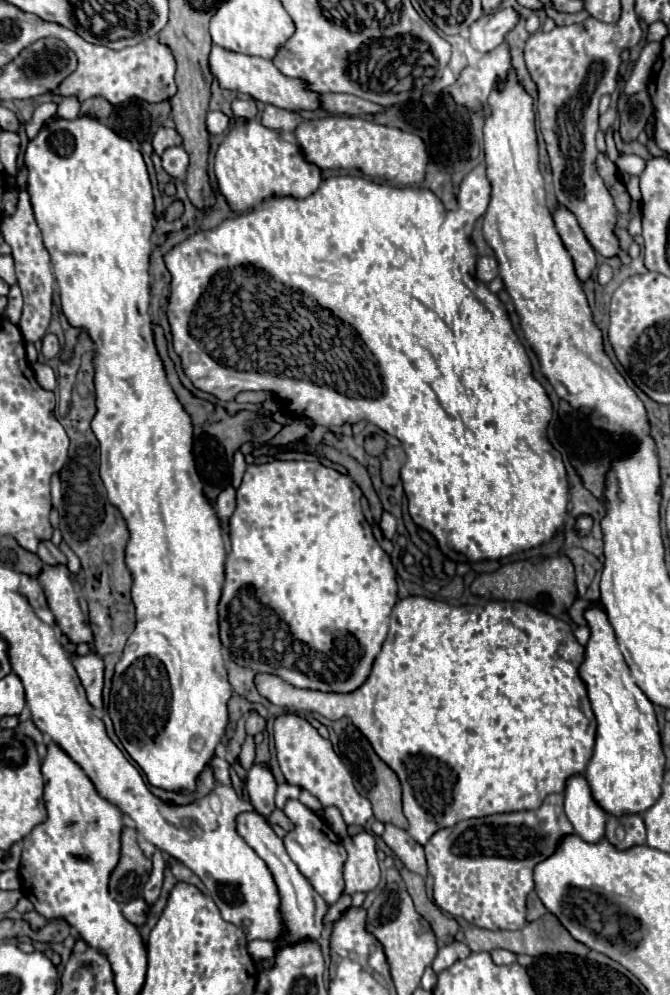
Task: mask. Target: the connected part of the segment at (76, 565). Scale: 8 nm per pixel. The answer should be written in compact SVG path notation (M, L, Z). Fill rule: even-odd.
M64 541L60 543L60 547L58 547L58 549L66 555L66 559L68 559L68 569L70 569L72 573L78 573L78 571L80 571L80 559L76 557L76 553L74 553L74 551L64 543Z

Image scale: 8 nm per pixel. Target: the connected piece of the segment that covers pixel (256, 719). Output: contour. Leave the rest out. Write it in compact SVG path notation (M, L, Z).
M252 711L246 719L246 733L256 735L258 731L264 731L264 729L266 729L266 719L260 717L256 711Z

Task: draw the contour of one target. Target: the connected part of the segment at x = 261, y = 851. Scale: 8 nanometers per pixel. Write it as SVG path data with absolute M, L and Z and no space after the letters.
M246 811L236 817L236 831L256 851L256 855L268 865L268 869L272 871L272 877L276 881L278 893L280 893L280 915L284 921L284 933L276 939L274 951L278 951L284 945L302 943L306 939L316 941L322 933L322 917L324 917L328 905L324 903L324 899L320 899L320 895L316 895L316 891L310 887L310 883L304 879L304 875L300 875L298 867L288 857L282 839L276 837L276 833L268 825L268 821L254 811L250 811L250 813Z

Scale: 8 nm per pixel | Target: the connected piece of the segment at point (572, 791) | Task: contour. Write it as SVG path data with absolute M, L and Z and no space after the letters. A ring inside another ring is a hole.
M574 775L564 791L564 809L574 825L576 835L586 843L598 843L604 839L608 815L592 799L590 787L582 775Z

